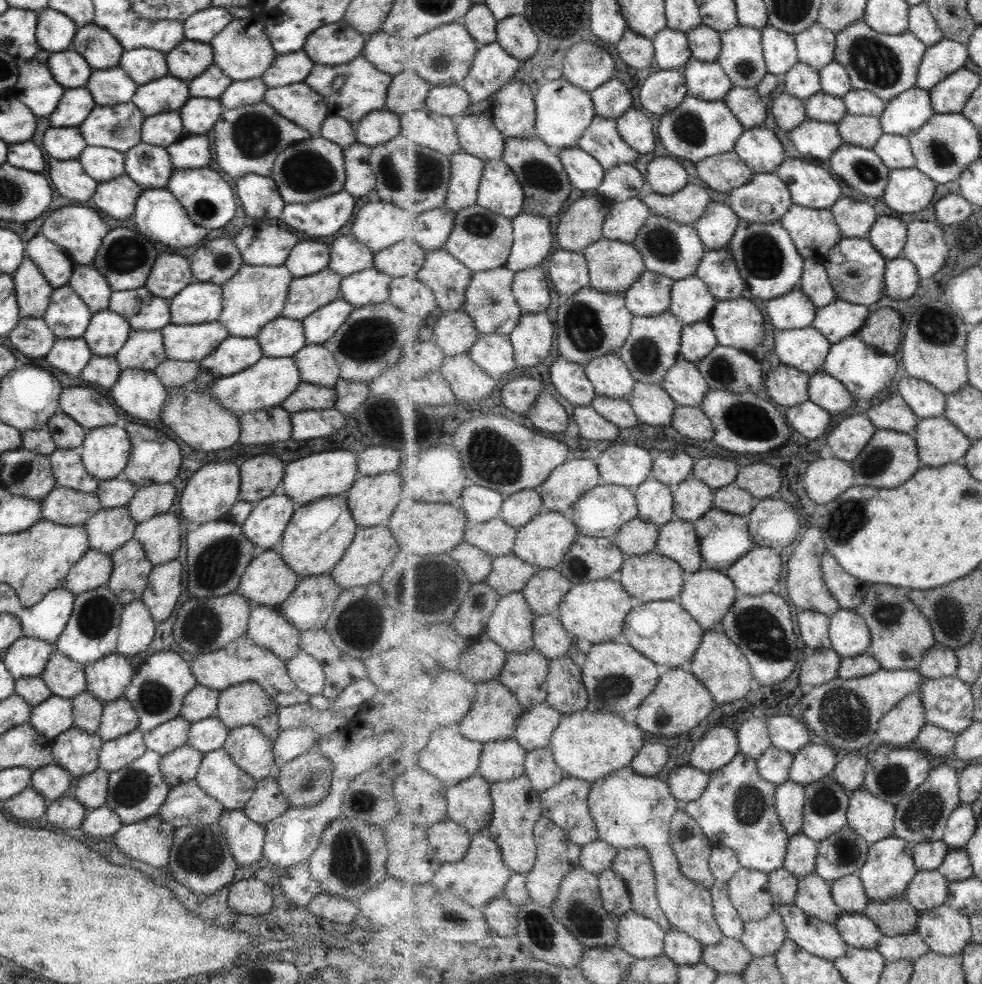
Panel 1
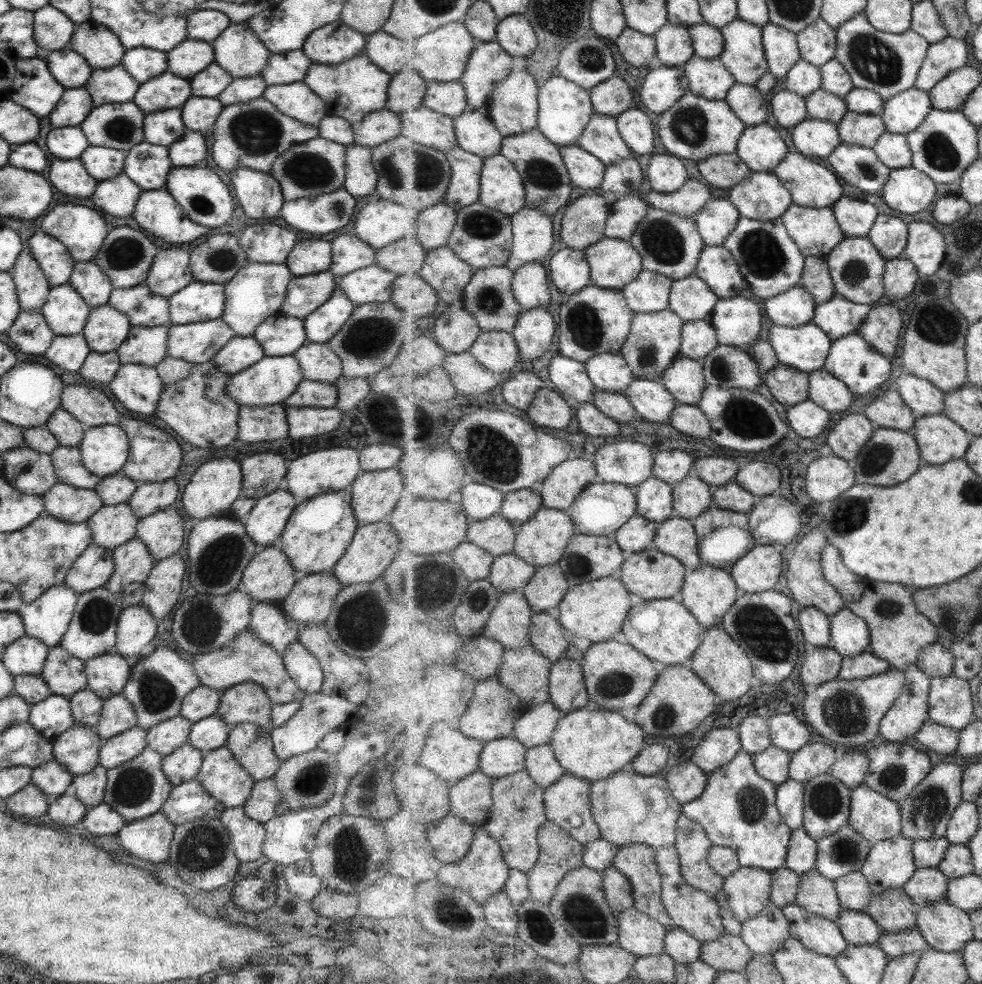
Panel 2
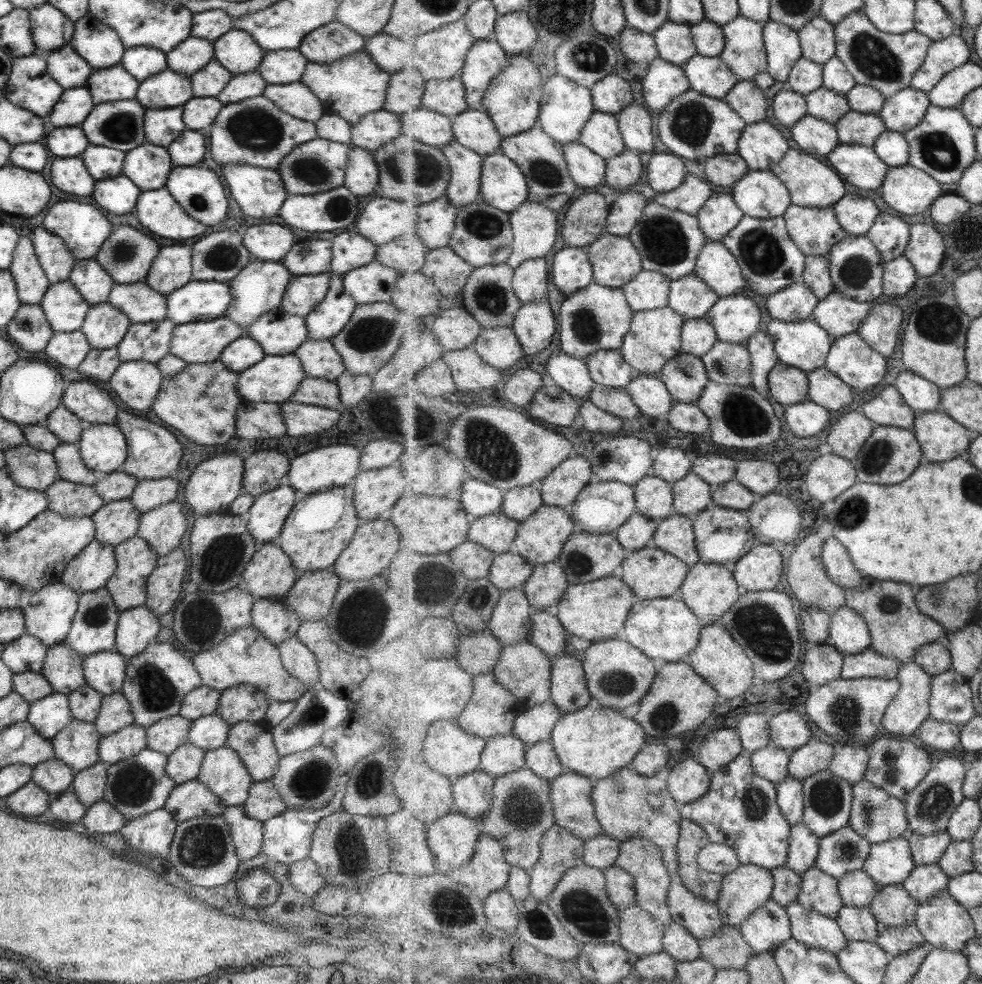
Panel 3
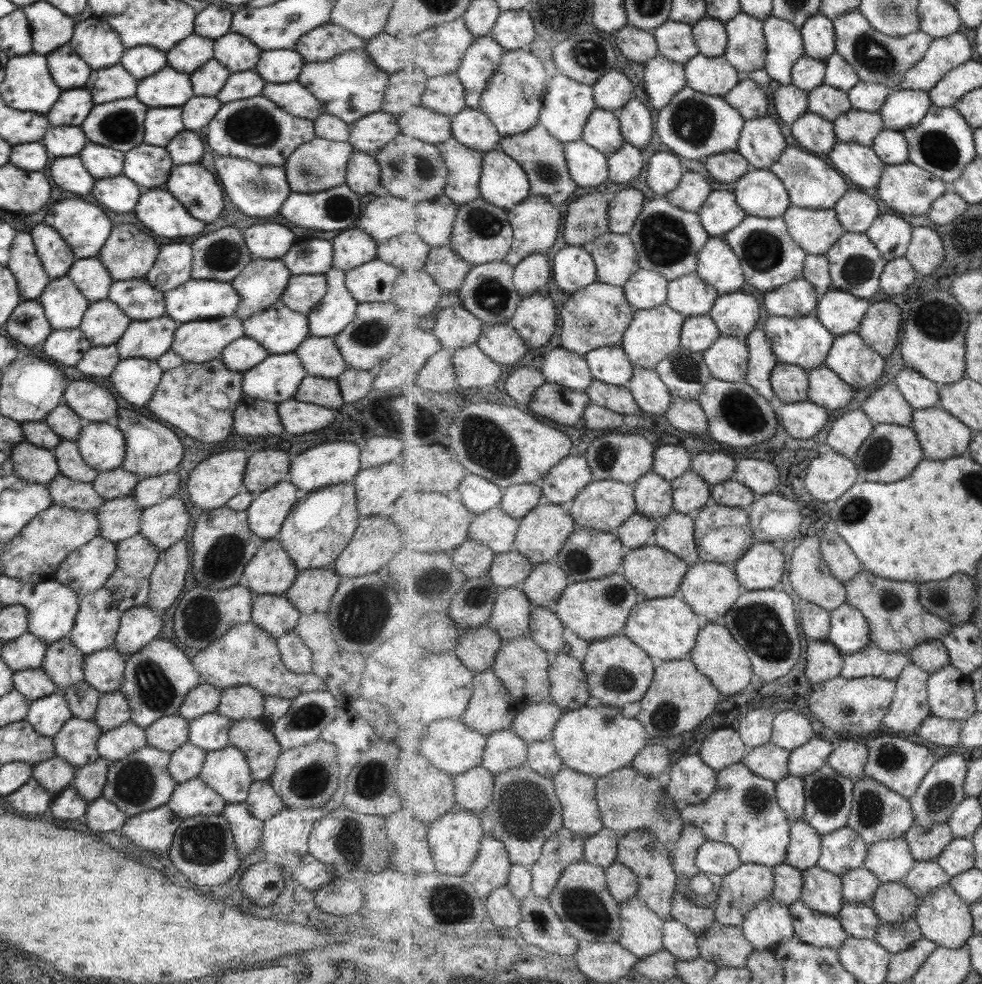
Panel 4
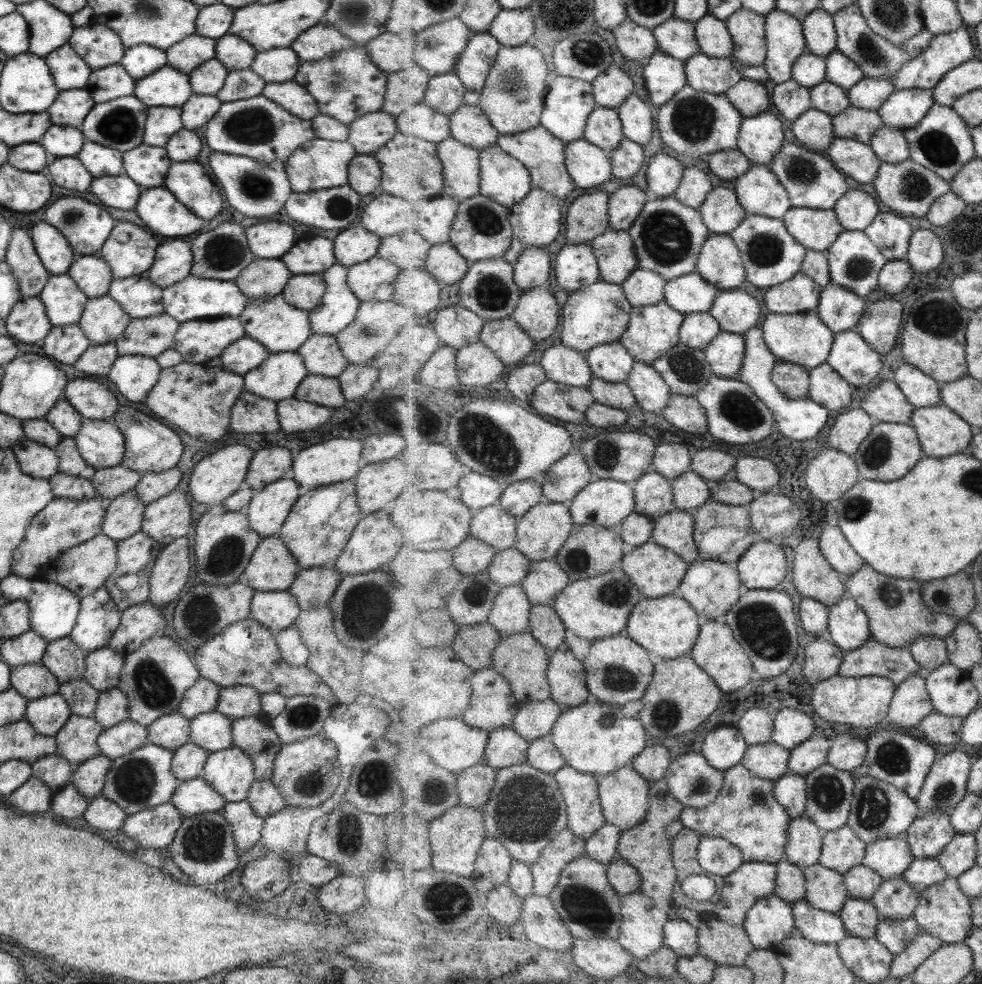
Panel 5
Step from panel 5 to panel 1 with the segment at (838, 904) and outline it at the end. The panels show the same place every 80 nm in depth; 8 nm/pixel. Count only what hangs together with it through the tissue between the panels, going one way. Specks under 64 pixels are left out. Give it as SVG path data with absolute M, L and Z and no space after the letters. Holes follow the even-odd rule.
M814 873L799 879L798 886L798 896L794 903L807 914L835 924L844 913L835 902L832 882Z

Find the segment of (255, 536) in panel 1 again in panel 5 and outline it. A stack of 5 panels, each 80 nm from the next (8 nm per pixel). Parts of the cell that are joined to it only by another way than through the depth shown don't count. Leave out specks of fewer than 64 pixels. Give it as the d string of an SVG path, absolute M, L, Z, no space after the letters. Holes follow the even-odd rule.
M279 479L256 491L244 510L251 530L261 537L277 536L301 491L293 479Z

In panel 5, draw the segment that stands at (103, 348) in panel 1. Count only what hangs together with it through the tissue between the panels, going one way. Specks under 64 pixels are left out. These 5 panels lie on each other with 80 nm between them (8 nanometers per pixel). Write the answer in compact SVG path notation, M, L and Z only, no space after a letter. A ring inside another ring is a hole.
M104 295L87 300L78 326L90 345L105 345L119 339L130 319L108 295Z

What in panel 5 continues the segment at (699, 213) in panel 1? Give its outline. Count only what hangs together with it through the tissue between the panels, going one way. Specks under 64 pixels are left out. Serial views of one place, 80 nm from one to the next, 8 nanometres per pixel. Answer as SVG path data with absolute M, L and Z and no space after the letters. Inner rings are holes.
M683 166L684 177L681 178L681 184L673 196L679 199L679 202L686 203L687 206L700 210L701 205L707 200L709 193L713 190L713 182L709 180L709 174L699 170L699 168L687 168Z

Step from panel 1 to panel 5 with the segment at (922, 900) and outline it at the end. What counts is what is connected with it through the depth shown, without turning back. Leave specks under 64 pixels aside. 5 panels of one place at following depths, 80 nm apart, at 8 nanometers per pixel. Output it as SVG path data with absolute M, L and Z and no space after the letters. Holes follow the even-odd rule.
M914 857L910 869L906 871L903 878L920 893L930 889L931 886L947 881L950 875L937 858Z

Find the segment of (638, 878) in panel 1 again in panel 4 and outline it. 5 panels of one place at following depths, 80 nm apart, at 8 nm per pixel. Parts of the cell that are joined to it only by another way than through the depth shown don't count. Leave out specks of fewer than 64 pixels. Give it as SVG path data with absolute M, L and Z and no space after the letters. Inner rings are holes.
M640 829L630 832L621 838L617 862L628 865L635 874L638 874L639 890L636 896L646 902L646 905L663 920L673 920L672 906L679 876L675 873L671 851L664 845L664 842L661 842L652 830Z

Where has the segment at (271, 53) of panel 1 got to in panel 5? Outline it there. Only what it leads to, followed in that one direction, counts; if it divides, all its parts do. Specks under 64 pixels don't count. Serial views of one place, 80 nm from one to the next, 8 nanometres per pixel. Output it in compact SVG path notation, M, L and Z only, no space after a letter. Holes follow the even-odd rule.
M227 33L216 39L214 53L214 59L229 72L250 69L257 52L245 39Z

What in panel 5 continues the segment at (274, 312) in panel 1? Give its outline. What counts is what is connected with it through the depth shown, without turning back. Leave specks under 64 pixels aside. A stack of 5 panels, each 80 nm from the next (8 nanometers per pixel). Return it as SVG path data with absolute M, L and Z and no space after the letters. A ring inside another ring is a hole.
M254 259L232 280L247 304L263 303L281 295L292 275L280 259Z

